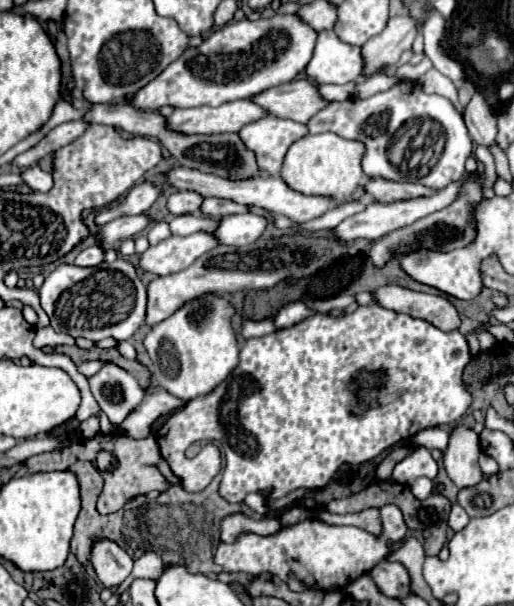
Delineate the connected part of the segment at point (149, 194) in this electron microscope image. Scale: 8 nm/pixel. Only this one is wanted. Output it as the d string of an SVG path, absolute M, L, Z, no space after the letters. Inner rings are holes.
M141 182L141 184L135 184L127 196L125 196L125 204L115 204L107 210L101 210L97 216L95 216L95 222L97 224L107 224L111 220L115 220L117 216L131 216L131 214L143 214L147 212L153 202L159 198L161 194L161 188L153 182Z

